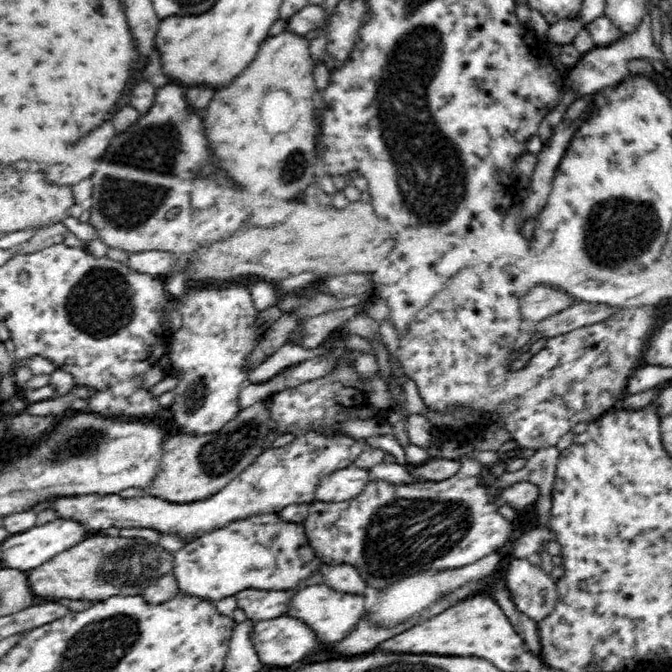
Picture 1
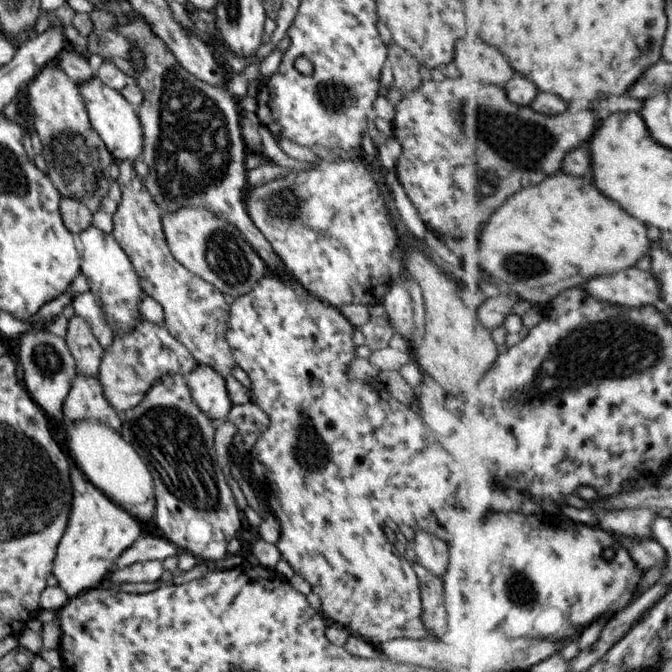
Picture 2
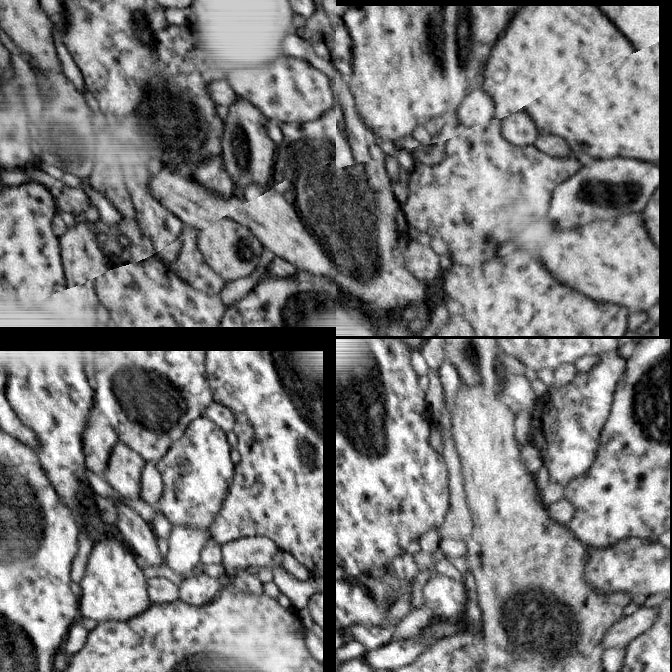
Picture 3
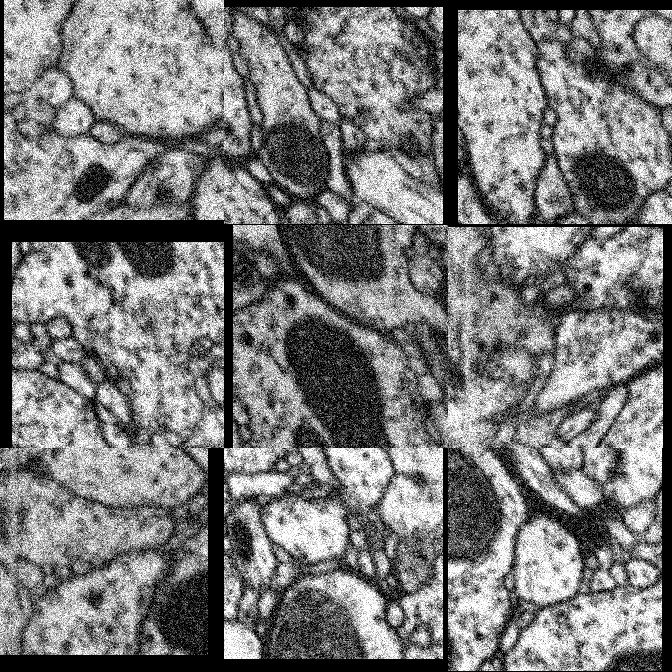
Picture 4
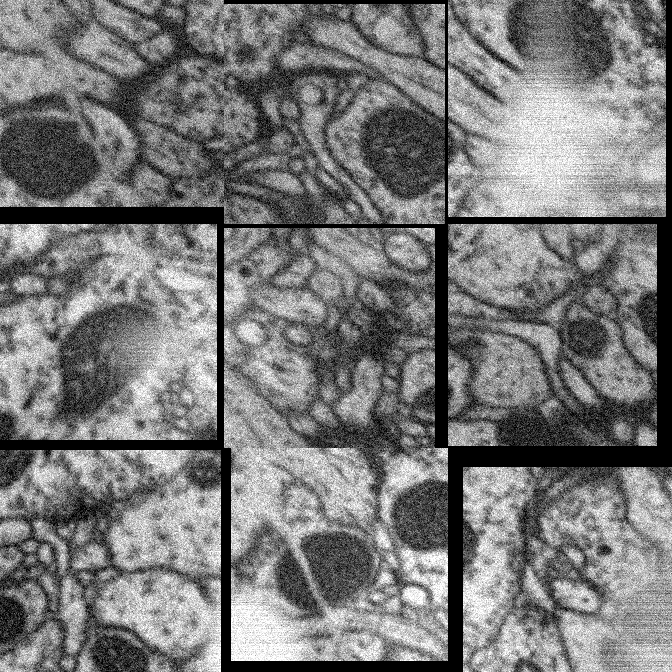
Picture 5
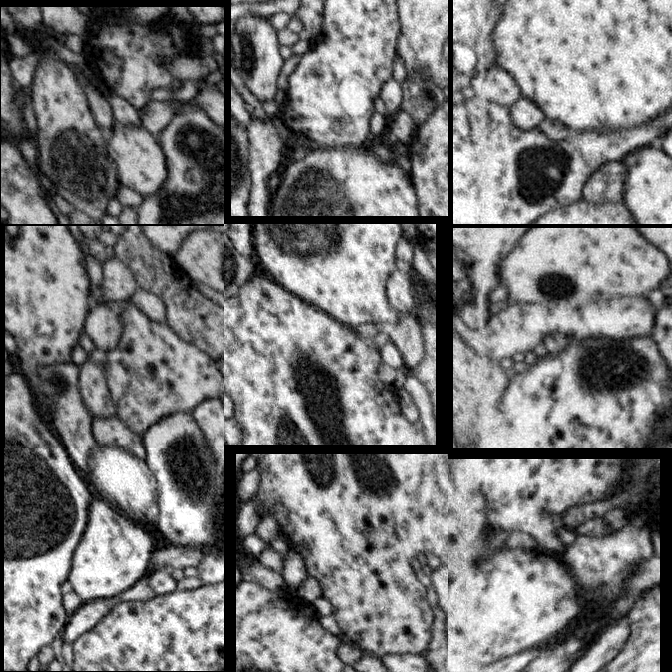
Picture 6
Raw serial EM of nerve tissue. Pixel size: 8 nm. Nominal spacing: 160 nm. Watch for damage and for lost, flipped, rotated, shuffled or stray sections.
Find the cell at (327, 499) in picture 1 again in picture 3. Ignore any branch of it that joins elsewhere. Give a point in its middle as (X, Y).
(196, 471)

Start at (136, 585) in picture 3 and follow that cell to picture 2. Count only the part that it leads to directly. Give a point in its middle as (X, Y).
(97, 531)

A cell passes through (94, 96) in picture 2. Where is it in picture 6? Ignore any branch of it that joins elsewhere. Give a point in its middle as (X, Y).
(139, 162)

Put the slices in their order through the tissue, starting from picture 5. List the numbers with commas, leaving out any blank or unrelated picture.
5, 1, 2, 6, 4, 3

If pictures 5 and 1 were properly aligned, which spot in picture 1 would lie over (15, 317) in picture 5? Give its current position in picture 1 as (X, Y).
(513, 114)

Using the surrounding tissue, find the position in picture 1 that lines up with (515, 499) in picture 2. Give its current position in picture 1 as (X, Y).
(526, 212)

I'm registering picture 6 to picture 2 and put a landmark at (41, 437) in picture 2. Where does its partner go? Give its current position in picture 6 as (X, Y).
(52, 451)

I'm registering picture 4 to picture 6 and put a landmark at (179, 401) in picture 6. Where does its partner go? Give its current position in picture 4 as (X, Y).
(632, 185)

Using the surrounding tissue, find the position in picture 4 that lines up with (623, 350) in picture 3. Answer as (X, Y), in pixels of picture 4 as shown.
(147, 560)

